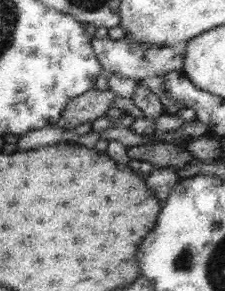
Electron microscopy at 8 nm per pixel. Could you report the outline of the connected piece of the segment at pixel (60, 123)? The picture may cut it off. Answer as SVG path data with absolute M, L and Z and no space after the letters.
M90 89L68 103L55 125L60 129L74 130L82 123L93 122L98 117L106 115L107 110L114 105L114 99L116 94L110 89Z

